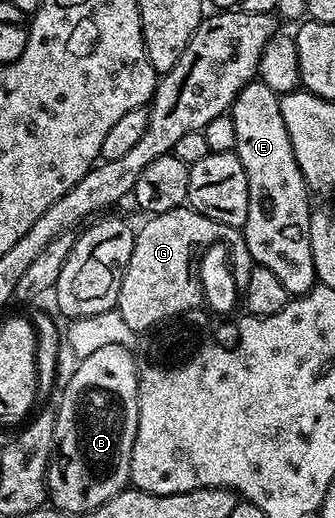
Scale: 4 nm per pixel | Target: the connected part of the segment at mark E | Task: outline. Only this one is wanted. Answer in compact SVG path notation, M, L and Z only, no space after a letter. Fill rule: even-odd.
M250 81L236 95L228 116L236 127L236 143L233 152L237 153L244 167L244 175L248 175L248 219L240 232L246 240L246 251L254 265L263 265L284 283L287 295L301 295L314 288L314 260L310 246L310 214L312 212L312 194L306 188L306 180L296 163L296 155L292 151L292 139L288 139L288 127L284 127L284 115L280 115L279 94L274 93L263 81Z

